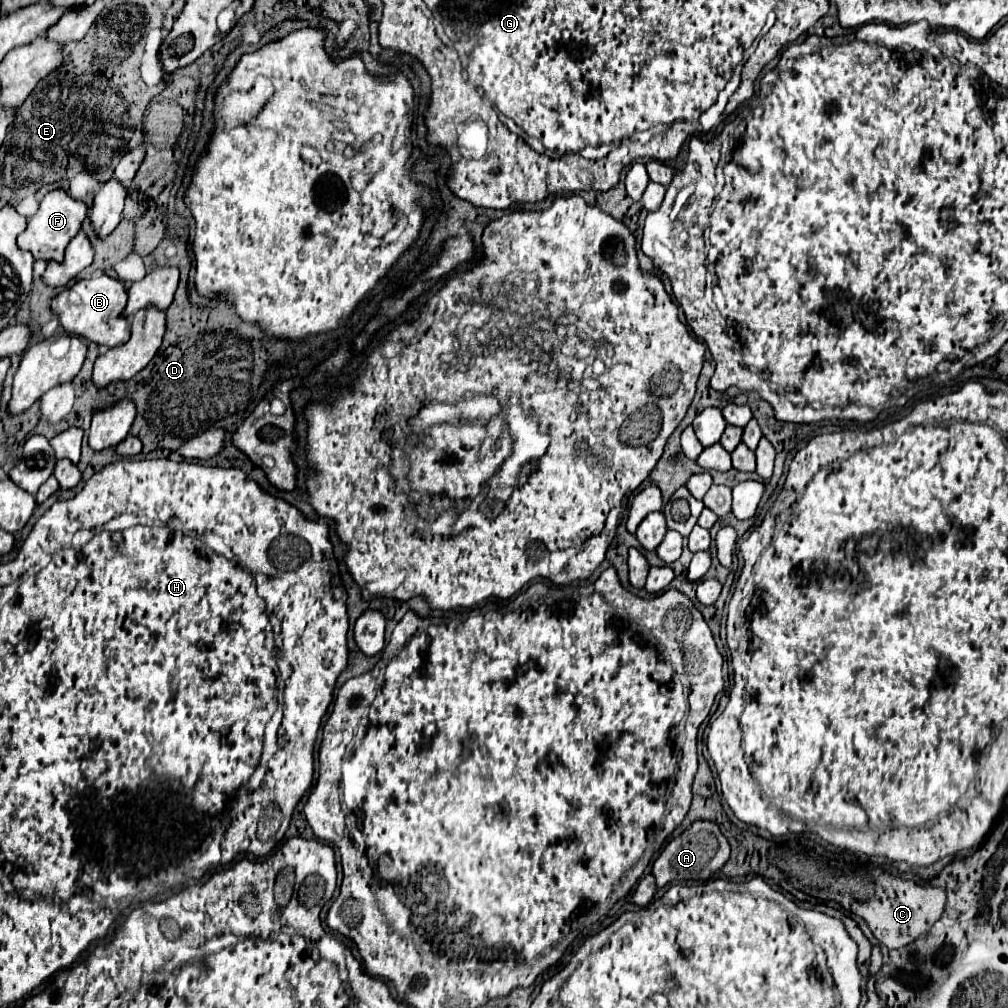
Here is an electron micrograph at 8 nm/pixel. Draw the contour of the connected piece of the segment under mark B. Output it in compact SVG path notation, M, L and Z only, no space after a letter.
M93 276L77 280L75 284L67 286L63 292L53 296L51 312L67 334L85 338L99 346L115 348L129 340L129 324L121 316L125 304L127 304L127 292L123 282L109 276Z

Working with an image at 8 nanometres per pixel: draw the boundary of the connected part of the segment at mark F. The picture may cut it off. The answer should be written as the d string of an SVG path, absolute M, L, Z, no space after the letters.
M63 188L51 190L51 192L41 200L41 206L39 206L37 214L29 220L27 230L25 230L23 234L19 234L17 244L21 246L21 250L29 250L35 258L61 262L69 240L81 230L81 224L83 224L83 220L85 220L85 216L87 216L87 210L89 210L89 208L87 208L83 202L71 198Z

